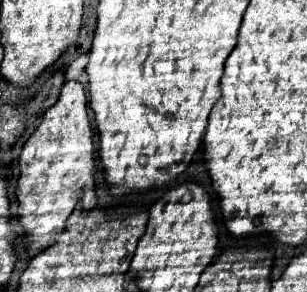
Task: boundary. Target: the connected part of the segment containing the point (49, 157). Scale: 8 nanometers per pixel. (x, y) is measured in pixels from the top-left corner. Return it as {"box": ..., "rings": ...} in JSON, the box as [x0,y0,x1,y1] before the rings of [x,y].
{"box":[16,80,96,256],"rings":[[[68,80],[54,106],[46,108],[40,126],[26,140],[20,154],[20,180],[16,186],[18,216],[28,234],[30,256],[48,248],[64,232],[66,220],[76,208],[84,190],[94,184],[96,148],[90,124],[88,98],[80,82]]]}

